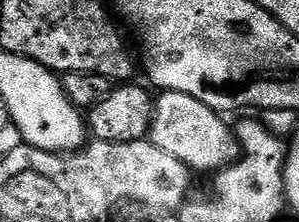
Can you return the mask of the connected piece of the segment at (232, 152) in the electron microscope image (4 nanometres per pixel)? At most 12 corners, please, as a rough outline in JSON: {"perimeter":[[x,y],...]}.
{"perimeter":[[163,90],[148,138],[191,172],[238,161],[219,111]]}

